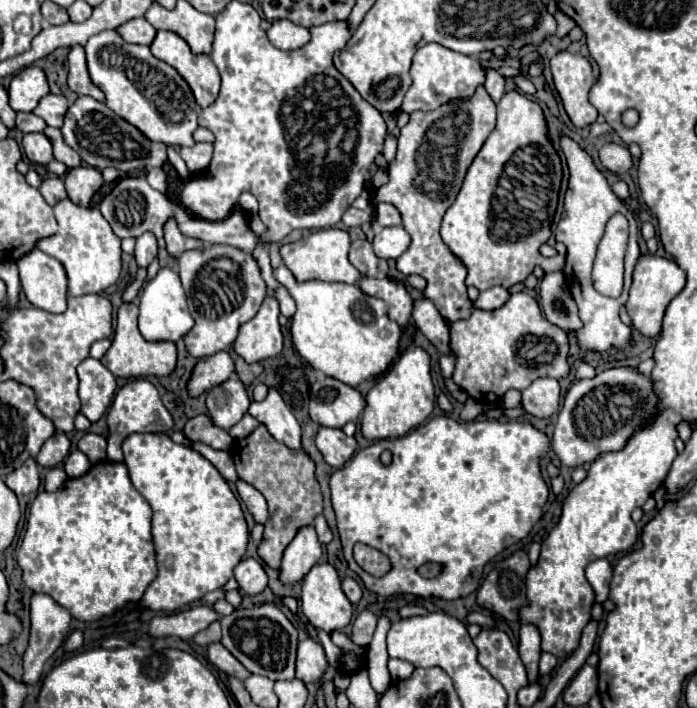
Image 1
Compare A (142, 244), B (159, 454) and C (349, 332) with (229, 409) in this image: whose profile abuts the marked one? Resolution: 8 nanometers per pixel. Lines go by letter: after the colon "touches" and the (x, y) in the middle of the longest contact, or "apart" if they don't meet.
A: apart
B: apart
C: apart

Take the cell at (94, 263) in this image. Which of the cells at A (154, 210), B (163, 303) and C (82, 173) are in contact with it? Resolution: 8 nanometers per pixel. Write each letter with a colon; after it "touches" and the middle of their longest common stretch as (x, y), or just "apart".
A: touches (108, 223)
B: apart
C: touches (76, 203)

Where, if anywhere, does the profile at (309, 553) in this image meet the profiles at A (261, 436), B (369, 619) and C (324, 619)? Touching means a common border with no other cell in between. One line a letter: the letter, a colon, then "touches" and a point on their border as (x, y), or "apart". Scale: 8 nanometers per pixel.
A: touches (291, 541)
B: apart
C: touches (309, 570)

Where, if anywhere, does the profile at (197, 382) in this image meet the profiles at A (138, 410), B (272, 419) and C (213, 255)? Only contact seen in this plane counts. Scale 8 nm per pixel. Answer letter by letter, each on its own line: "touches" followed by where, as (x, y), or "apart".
A: apart
B: apart
C: touches (215, 353)

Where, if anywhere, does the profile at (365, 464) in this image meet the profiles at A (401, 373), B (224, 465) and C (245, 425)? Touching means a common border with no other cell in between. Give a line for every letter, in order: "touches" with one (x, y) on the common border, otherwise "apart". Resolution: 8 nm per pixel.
A: touches (406, 433)
B: apart
C: apart

